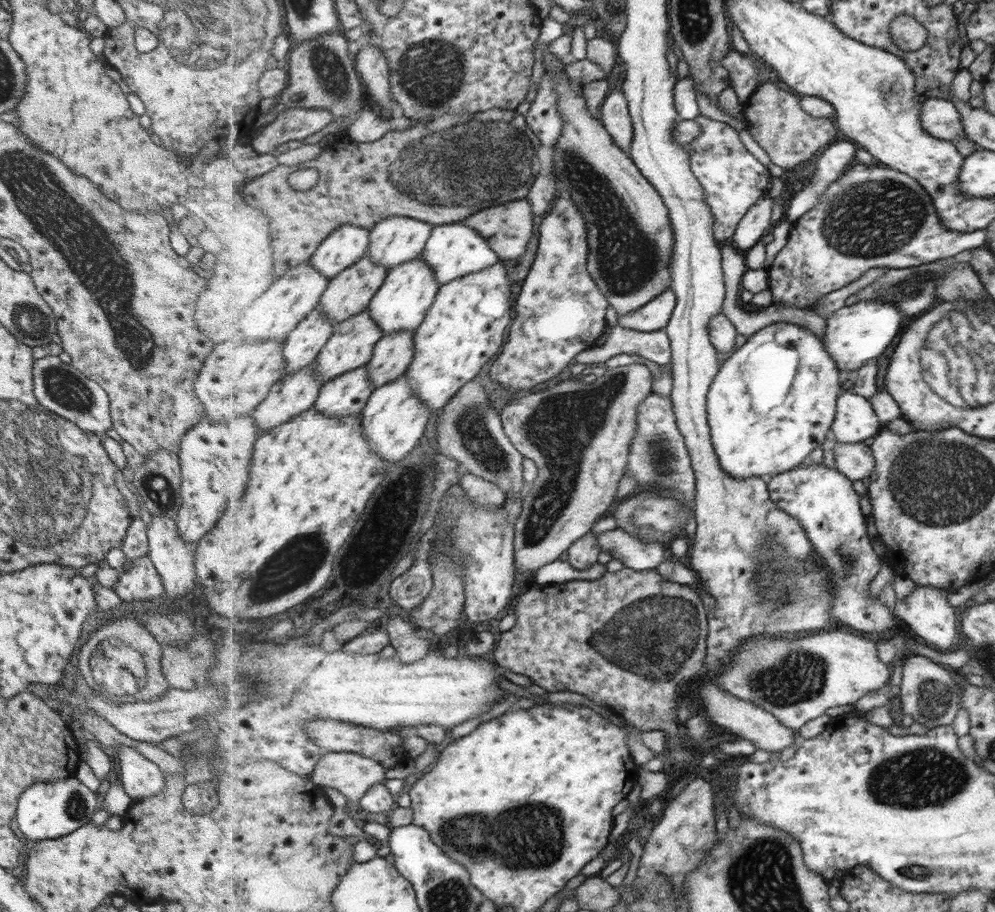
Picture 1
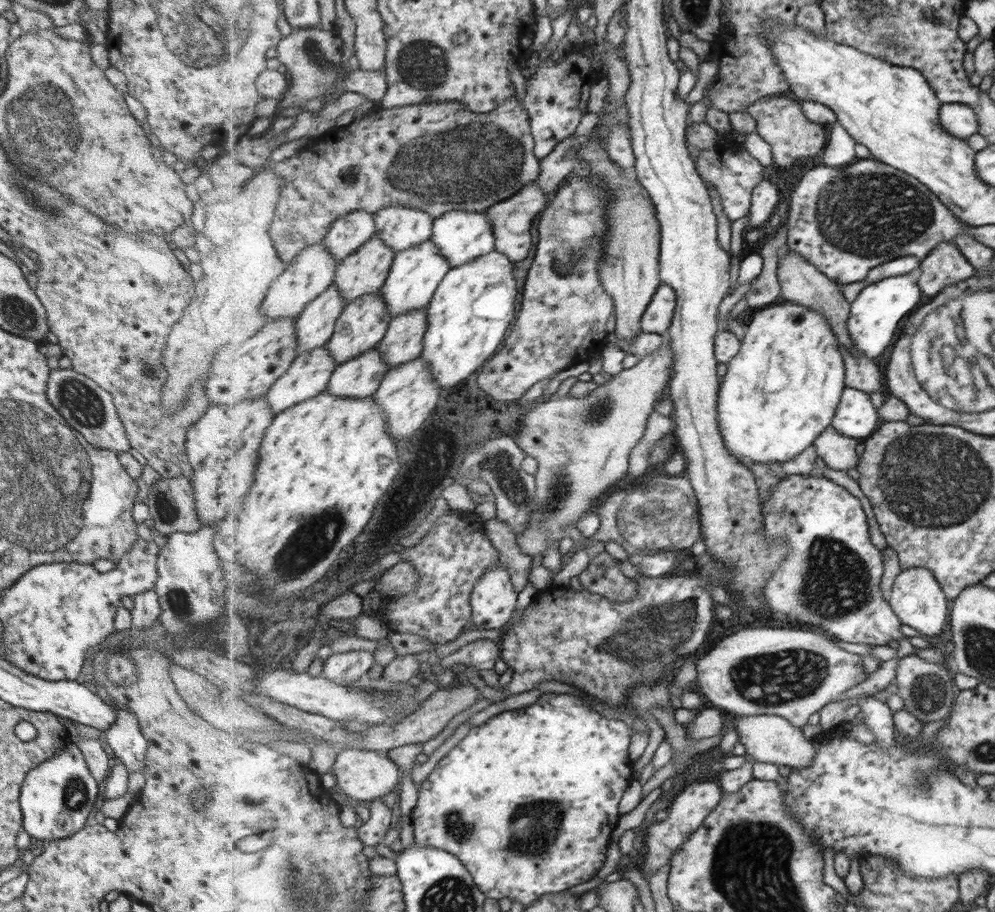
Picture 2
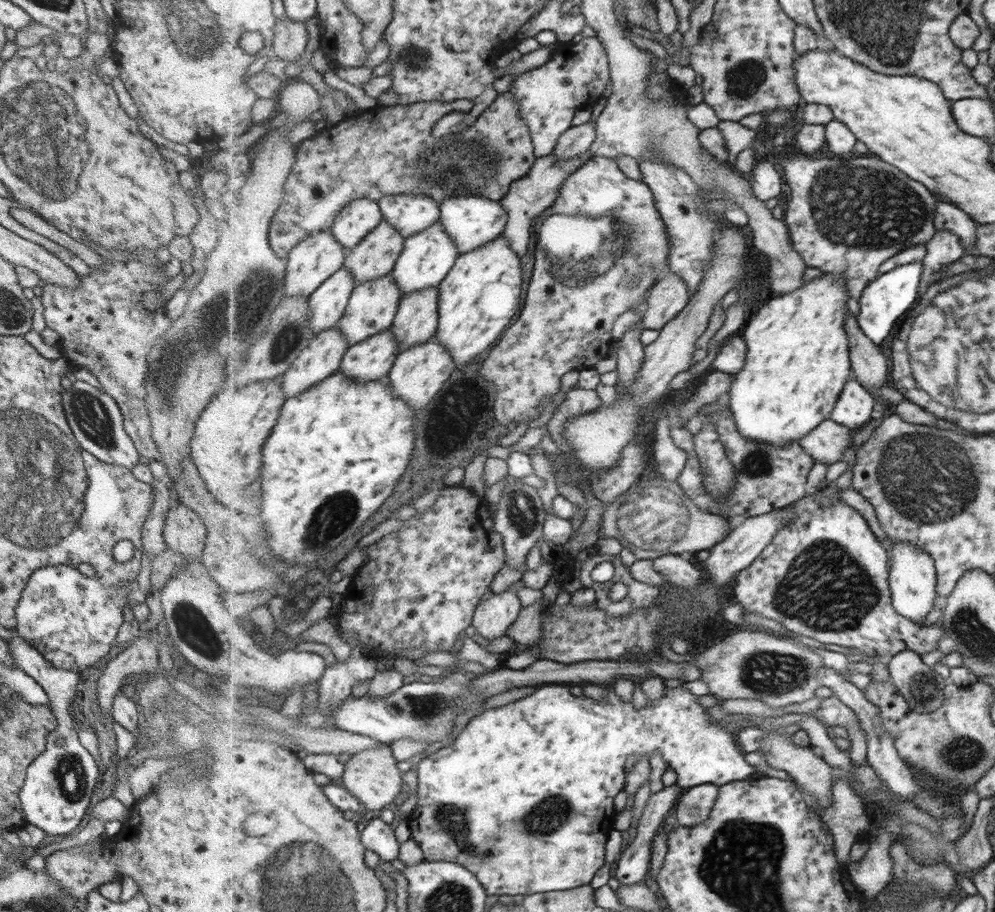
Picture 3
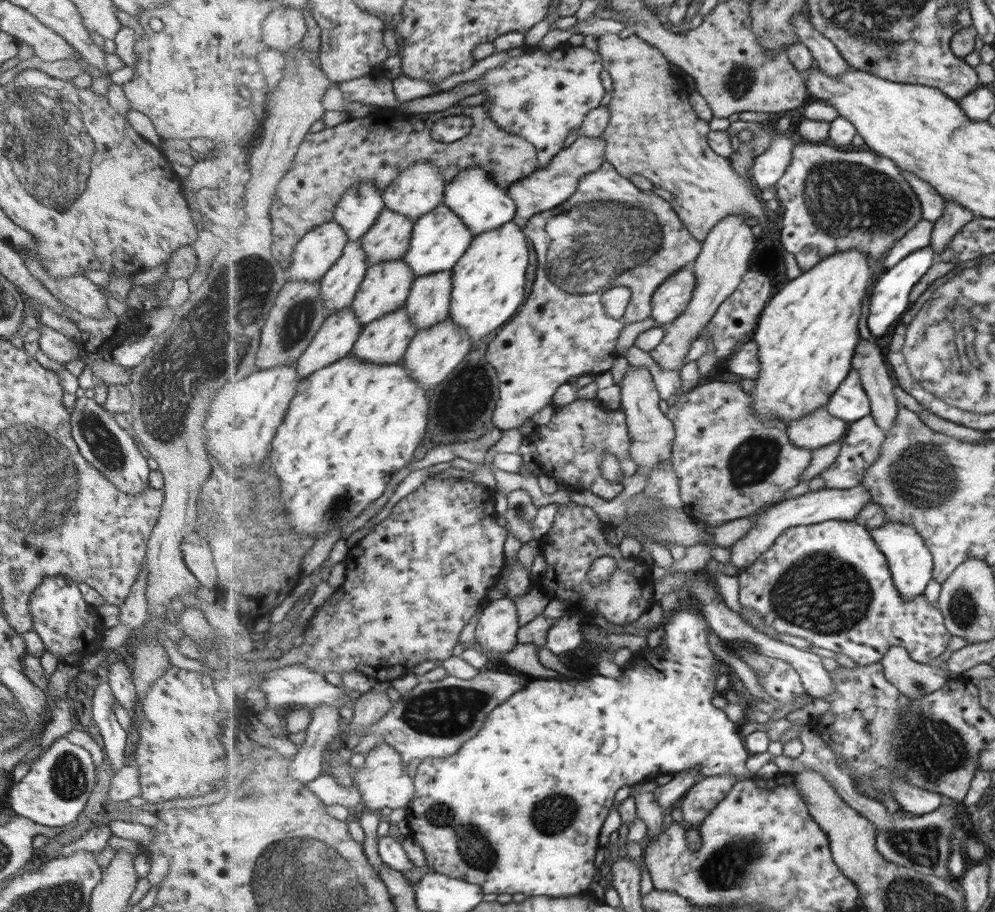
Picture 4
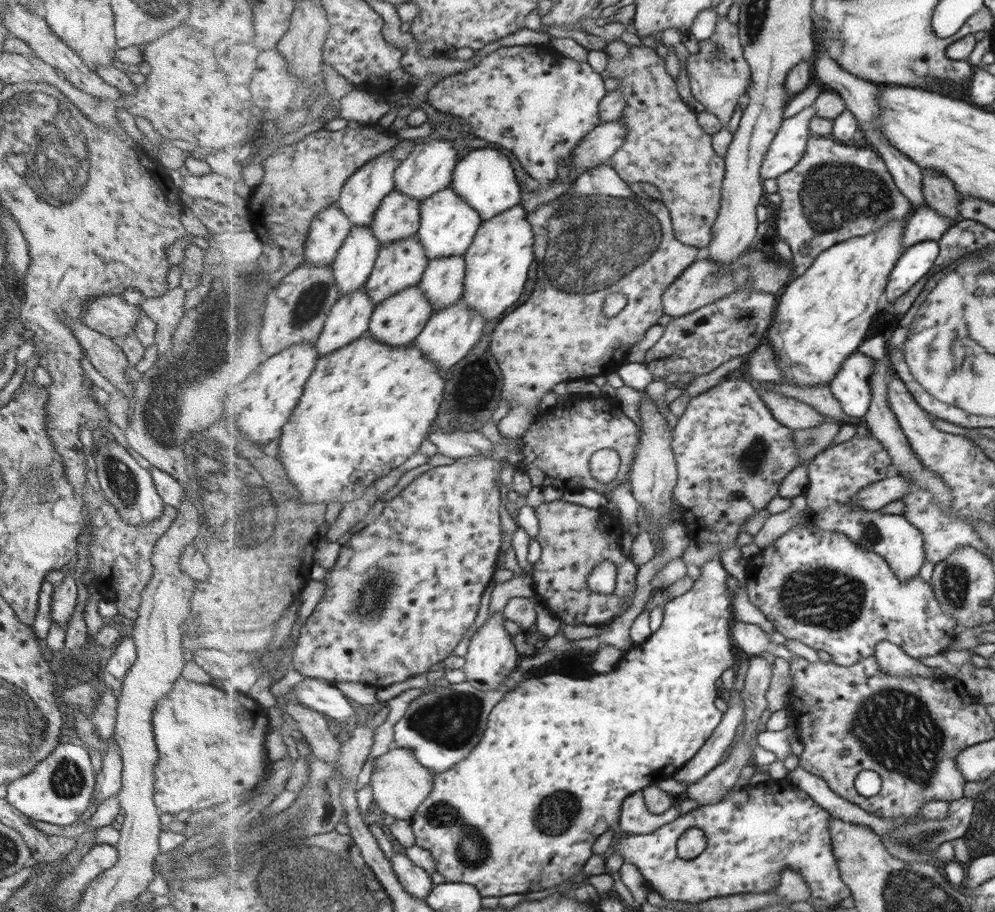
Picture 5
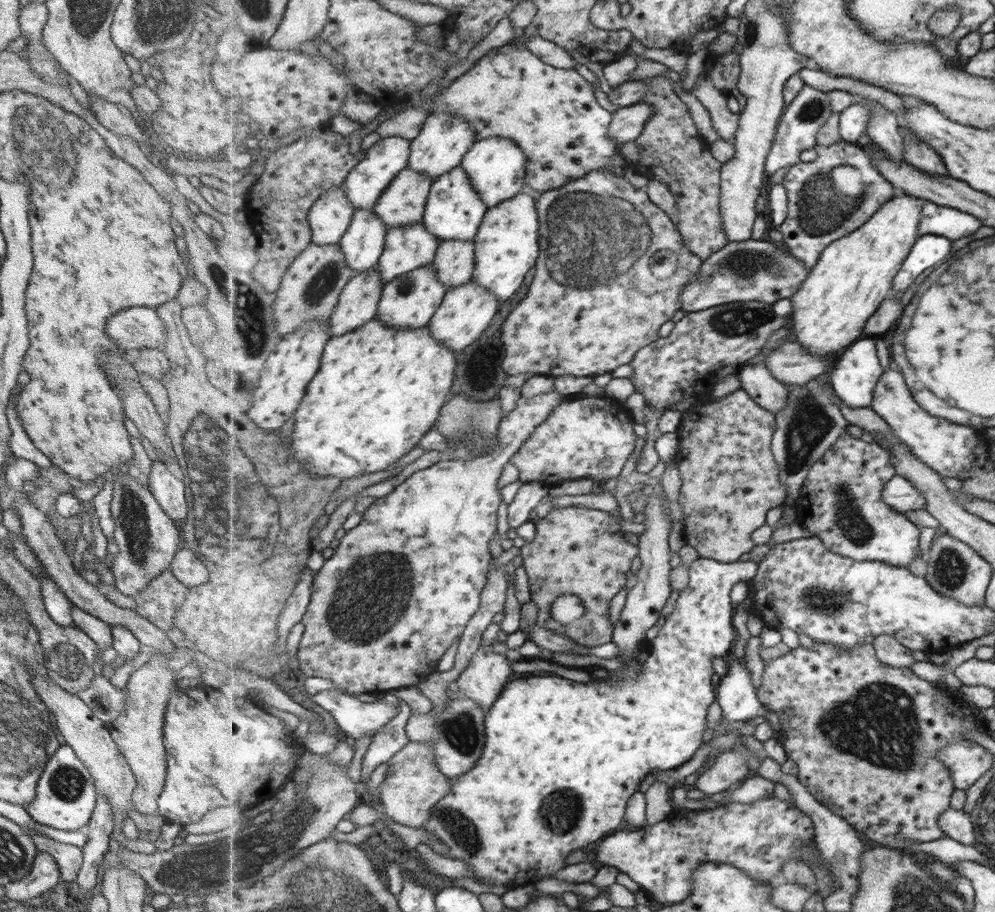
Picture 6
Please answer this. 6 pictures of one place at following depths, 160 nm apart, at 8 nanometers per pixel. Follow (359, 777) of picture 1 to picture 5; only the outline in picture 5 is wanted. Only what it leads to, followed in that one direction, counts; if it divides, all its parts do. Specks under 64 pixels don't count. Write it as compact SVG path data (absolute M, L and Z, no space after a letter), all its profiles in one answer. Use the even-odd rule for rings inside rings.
M398 746L395 750L388 750L375 759L375 771L371 777L374 792L374 801L380 810L391 815L395 819L411 821L418 814L419 807L427 800L434 791L434 772L423 764L413 752L405 747Z

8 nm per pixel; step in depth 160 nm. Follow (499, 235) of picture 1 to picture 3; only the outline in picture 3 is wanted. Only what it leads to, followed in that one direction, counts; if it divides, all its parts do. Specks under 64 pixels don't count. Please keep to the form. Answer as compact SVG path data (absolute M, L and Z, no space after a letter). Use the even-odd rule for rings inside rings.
M590 151L581 154L581 156L577 156L577 158L571 158L571 160L559 160L554 154L538 158L537 163L530 171L528 177L511 184L510 192L500 200L510 217L503 236L509 239L510 245L519 253L519 256L523 256L527 252L527 248L529 248L527 244L531 244L533 220L555 204L562 184L579 170L579 168L582 168L587 162L590 162L592 158L593 155Z

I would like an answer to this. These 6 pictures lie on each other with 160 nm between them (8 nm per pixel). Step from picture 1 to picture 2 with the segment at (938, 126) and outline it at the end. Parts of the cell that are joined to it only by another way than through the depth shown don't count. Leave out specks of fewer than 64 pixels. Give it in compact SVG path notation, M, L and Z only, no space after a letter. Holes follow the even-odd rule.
M941 103L938 116L942 127L953 136L966 139L979 131L975 113L967 105Z

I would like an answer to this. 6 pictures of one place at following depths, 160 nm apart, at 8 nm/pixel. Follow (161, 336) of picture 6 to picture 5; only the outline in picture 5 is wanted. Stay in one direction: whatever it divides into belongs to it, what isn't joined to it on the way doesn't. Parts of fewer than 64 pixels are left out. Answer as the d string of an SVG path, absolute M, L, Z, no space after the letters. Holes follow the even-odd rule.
M101 295L86 300L81 320L87 328L113 340L133 333L141 312L139 304L129 305L119 295Z

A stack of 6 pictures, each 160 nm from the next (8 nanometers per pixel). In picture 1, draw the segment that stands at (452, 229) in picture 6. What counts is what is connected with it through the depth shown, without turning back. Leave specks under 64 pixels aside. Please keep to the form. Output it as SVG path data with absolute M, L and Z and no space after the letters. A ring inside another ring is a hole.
M421 257L390 268L386 282L371 302L373 320L384 330L384 336L399 331L413 331L426 319L427 311L434 307L441 286L437 273Z

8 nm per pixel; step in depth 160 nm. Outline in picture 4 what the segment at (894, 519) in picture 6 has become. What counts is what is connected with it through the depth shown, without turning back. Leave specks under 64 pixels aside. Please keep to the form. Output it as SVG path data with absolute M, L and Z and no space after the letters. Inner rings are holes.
M864 416L857 422L850 423L847 435L841 440L842 449L831 466L828 466L819 476L824 479L823 488L851 489L862 484L867 471L882 455L882 446L886 441L886 433L879 427L875 417ZM885 522L880 527L868 530L885 553L886 559L890 564L891 576L893 577L894 587L903 600L910 601L918 598L923 592L925 584L931 578L931 554L927 546L921 542L921 534L908 524L895 524Z

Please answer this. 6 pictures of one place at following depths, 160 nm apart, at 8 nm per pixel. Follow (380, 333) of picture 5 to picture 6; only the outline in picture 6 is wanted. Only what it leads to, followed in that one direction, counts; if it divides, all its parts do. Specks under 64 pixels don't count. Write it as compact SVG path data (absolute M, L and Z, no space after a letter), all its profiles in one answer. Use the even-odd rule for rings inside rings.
M433 262L407 275L398 276L397 279L385 284L377 318L398 329L427 327L434 318L434 314L442 307L447 292L443 281L439 280Z

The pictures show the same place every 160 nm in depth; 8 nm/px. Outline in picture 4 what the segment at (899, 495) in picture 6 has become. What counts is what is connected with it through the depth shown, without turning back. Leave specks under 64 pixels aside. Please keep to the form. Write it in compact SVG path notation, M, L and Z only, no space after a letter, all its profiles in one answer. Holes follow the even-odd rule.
M859 485L851 489L821 488L807 492L794 499L781 500L773 505L765 514L762 514L753 528L737 544L729 547L731 551L729 561L739 570L751 566L762 554L765 554L774 542L787 529L796 526L807 526L827 522L828 520L856 520L859 512L867 502L872 502L874 496L866 486Z

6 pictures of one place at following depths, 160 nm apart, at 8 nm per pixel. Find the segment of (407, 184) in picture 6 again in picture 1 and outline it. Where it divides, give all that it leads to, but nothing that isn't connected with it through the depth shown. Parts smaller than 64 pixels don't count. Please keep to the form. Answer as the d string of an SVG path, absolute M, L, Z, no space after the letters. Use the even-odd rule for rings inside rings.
M367 252L364 258L330 280L330 286L317 309L327 315L333 324L342 323L352 316L362 314L363 311L370 309L371 302L382 288L383 283L386 282L387 275L388 268L377 264Z

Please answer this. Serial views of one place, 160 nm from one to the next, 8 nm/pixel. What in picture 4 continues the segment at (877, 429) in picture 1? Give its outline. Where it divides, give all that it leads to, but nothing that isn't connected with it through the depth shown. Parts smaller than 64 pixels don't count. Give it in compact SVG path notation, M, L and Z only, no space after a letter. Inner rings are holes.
M853 370L842 386L834 392L827 404L828 411L848 423L857 422L864 416L872 414L870 396L863 386L861 373Z

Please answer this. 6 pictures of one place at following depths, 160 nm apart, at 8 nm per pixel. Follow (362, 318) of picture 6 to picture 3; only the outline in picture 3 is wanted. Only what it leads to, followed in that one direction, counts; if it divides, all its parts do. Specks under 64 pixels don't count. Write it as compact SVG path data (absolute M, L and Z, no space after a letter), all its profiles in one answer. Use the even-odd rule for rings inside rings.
M339 326L320 332L281 376L287 398L304 393L340 370L350 344Z

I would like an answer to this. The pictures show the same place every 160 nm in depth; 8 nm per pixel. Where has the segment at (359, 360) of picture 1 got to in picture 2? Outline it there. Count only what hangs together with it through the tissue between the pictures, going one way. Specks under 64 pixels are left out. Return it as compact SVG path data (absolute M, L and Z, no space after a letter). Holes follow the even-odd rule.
M380 293L361 296L361 298L353 300L349 306L346 306L337 321L338 326L335 334L331 337L330 342L326 344L338 362L338 366L347 361L352 361L359 355L363 355L377 347L386 335L392 319L392 312L389 306L385 304L385 300L383 300Z

